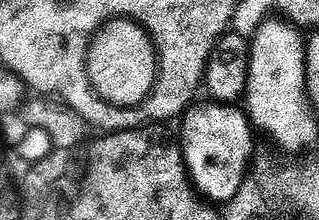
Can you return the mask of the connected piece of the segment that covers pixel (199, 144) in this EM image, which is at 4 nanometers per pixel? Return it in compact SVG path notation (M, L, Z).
M208 100L205 106L193 105L183 115L184 122L184 162L193 183L203 197L213 203L228 202L243 186L250 174L253 161L254 127L249 115L239 105Z

